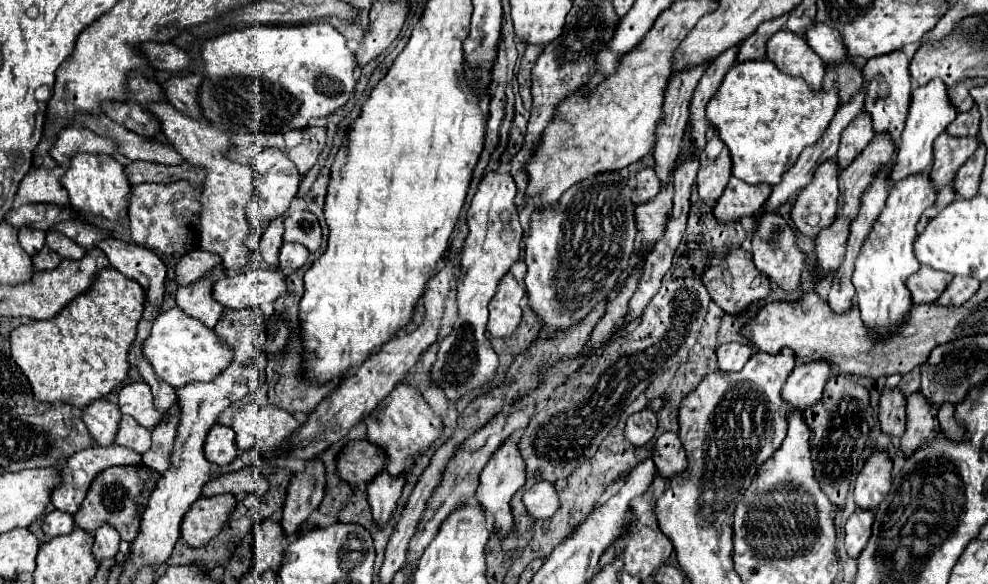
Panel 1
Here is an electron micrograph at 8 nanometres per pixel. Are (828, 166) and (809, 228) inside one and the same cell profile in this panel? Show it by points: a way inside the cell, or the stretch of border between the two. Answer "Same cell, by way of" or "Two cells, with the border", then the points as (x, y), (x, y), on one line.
Same cell, by way of (796, 219), (807, 228)

